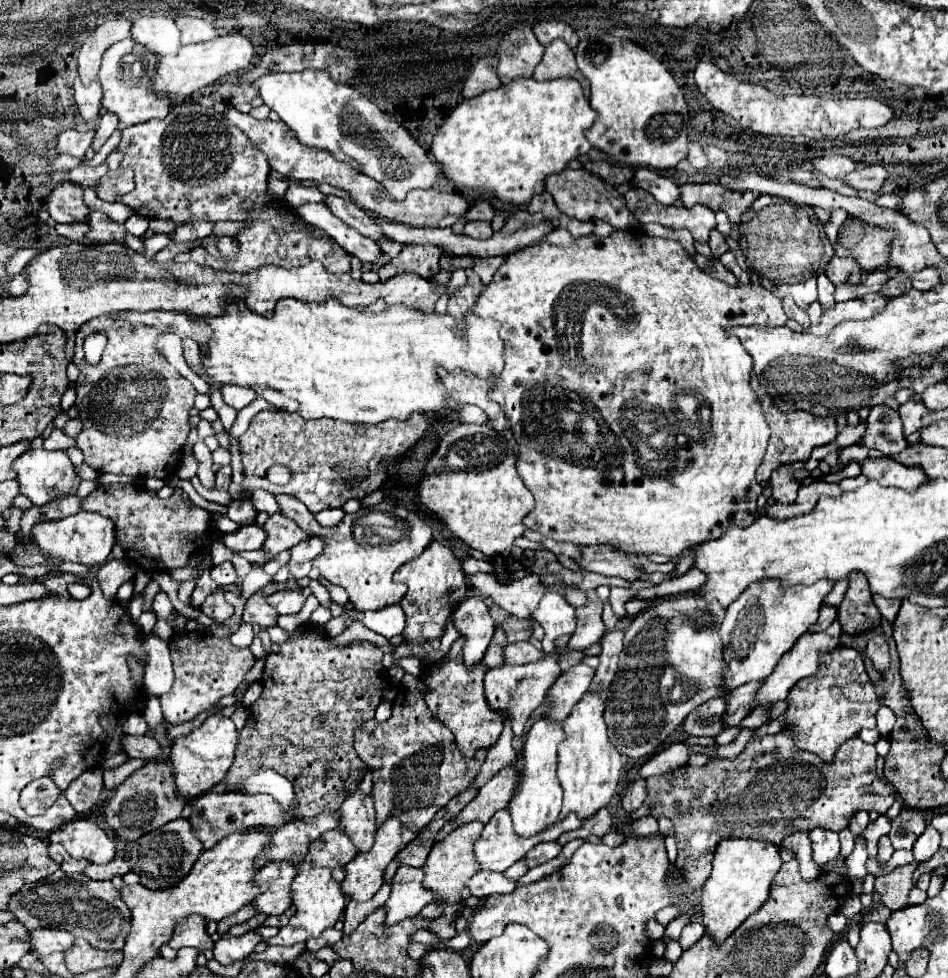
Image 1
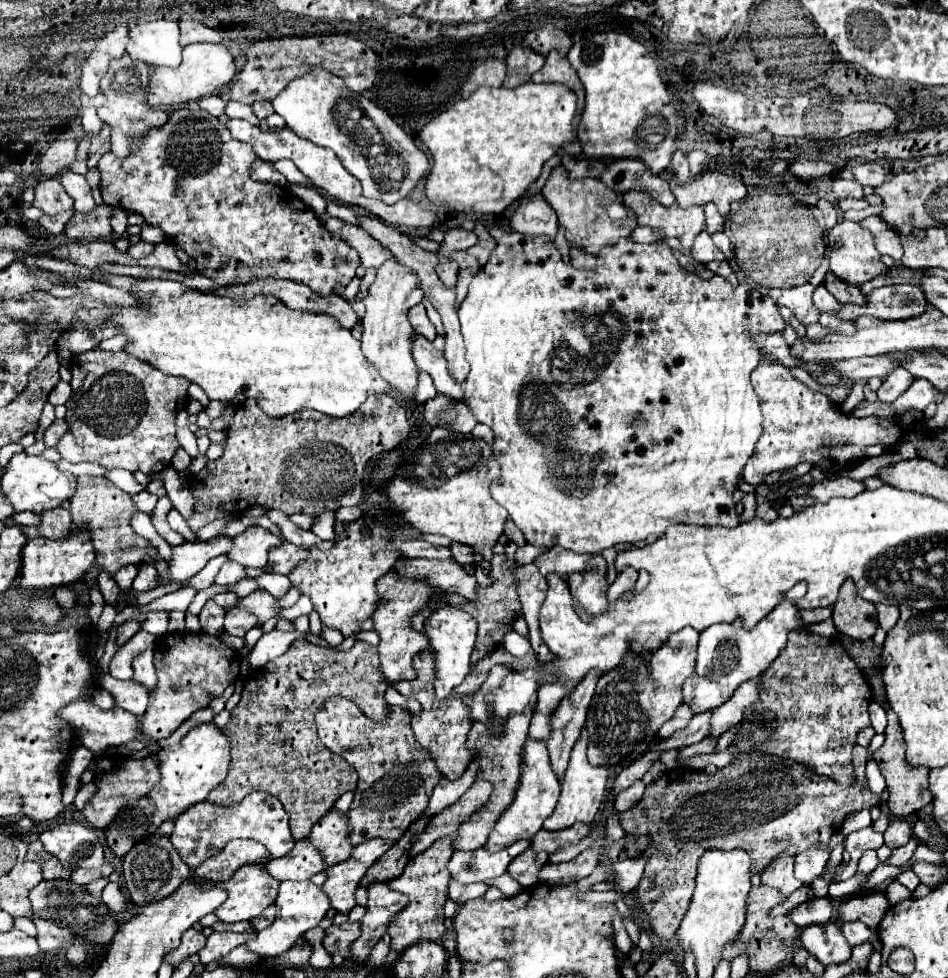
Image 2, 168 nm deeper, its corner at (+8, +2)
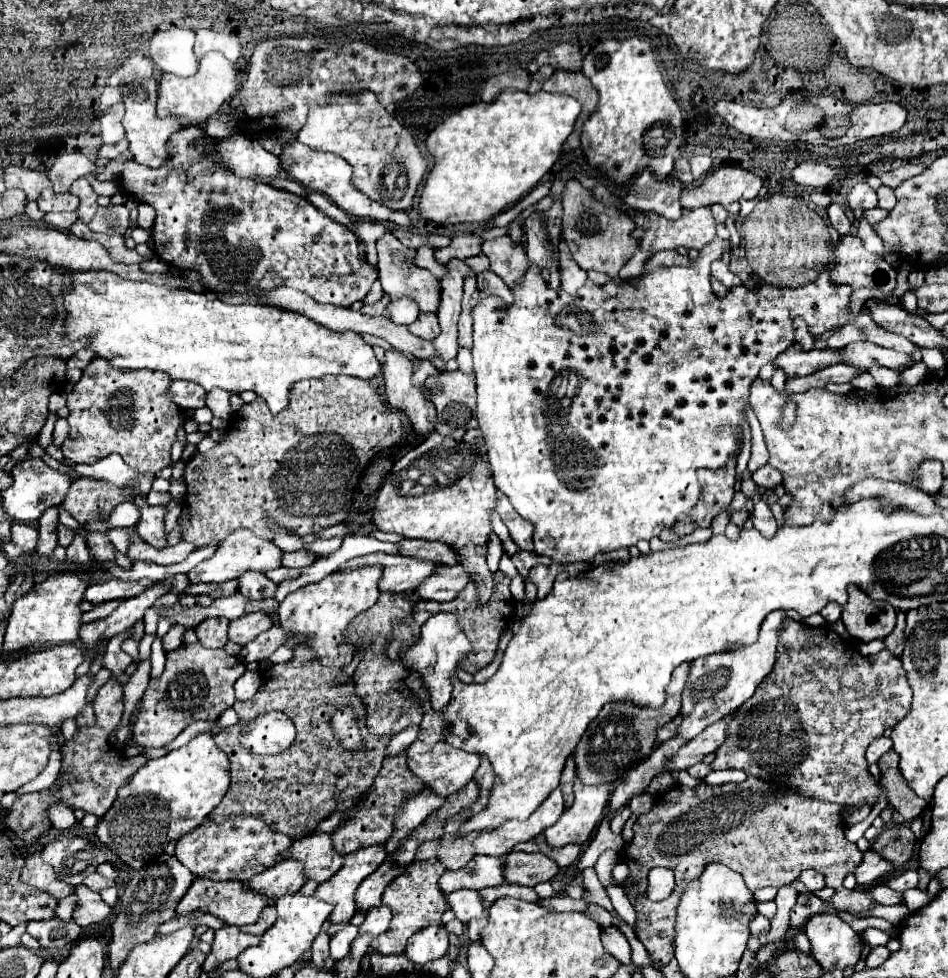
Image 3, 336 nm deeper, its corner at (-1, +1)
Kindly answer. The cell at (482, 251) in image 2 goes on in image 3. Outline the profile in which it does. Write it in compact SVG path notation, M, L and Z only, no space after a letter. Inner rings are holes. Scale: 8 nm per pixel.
M491 271L484 273L485 282L480 291L489 292L501 297L507 304L512 304L513 296L510 288L503 282L503 280Z

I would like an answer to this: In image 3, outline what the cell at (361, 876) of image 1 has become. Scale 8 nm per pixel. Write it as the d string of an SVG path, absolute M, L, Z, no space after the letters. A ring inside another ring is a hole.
M369 846L355 850L345 856L343 860L343 870L335 874L335 878L329 878L327 882L319 884L315 890L315 898L327 902L333 906L331 924L337 922L349 922L355 914L355 890L357 886L373 874L387 858L387 852L383 846Z

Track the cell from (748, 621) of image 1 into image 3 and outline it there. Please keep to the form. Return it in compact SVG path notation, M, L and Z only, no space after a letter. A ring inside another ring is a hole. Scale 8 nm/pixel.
M775 610L767 614L763 620L763 626L759 630L759 638L755 644L739 648L735 652L727 654L713 654L707 658L697 658L689 666L689 676L681 694L681 716L683 722L677 730L677 736L683 740L695 738L701 730L711 726L713 722L725 718L727 714L733 714L743 702L747 702L755 688L763 682L763 678L773 670L775 664L775 652L779 642L779 626L785 618L783 610Z

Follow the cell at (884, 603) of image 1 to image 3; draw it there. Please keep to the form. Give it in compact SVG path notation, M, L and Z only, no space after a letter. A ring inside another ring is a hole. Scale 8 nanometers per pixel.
M901 610L897 612L897 626L883 642L885 642L885 648L891 650L891 654L895 654L897 658L901 656L903 642L905 642L905 612L901 612Z

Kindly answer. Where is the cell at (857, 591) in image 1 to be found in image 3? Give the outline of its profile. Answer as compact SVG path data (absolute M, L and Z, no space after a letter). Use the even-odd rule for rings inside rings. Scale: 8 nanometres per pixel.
M857 586L849 588L849 602L841 616L847 632L861 640L883 640L895 628L895 608L883 600L871 600Z

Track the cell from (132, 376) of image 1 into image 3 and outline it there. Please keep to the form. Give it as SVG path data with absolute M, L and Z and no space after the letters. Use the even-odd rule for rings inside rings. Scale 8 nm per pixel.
M113 366L83 370L81 380L67 398L69 440L61 450L65 458L77 464L95 464L97 460L119 454L125 464L137 472L157 474L171 464L171 446L177 440L179 418L183 410L167 396L171 378L151 370L119 370Z

